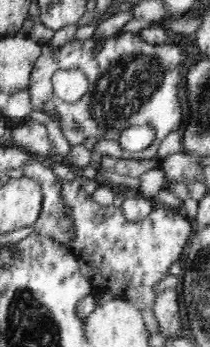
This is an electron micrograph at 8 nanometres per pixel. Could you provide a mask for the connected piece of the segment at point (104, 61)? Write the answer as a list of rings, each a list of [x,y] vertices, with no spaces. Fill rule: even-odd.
[[[120,32],[117,35],[107,37],[98,51],[92,50],[96,46],[96,36],[84,41],[74,39],[62,45],[55,52],[54,50],[44,50],[35,61],[32,75],[30,75],[30,85],[28,92],[32,108],[44,112],[45,103],[50,99],[56,107],[58,115],[58,125],[62,135],[70,142],[70,146],[83,145],[86,139],[98,138],[99,144],[94,151],[102,153],[102,156],[113,156],[124,160],[144,160],[148,164],[161,162],[158,159],[158,149],[162,140],[169,134],[183,128],[182,107],[180,105],[180,83],[184,85],[180,73],[184,71],[184,63],[188,59],[188,54],[180,46],[178,41],[168,42],[163,45],[150,44],[140,36],[139,33]],[[58,70],[82,70],[88,78],[88,91],[74,103],[66,102],[53,93],[53,83],[51,82],[53,73]],[[133,126],[150,126],[156,132],[156,139],[152,145],[140,154],[133,154],[125,151],[118,145],[119,135],[124,129]]]

